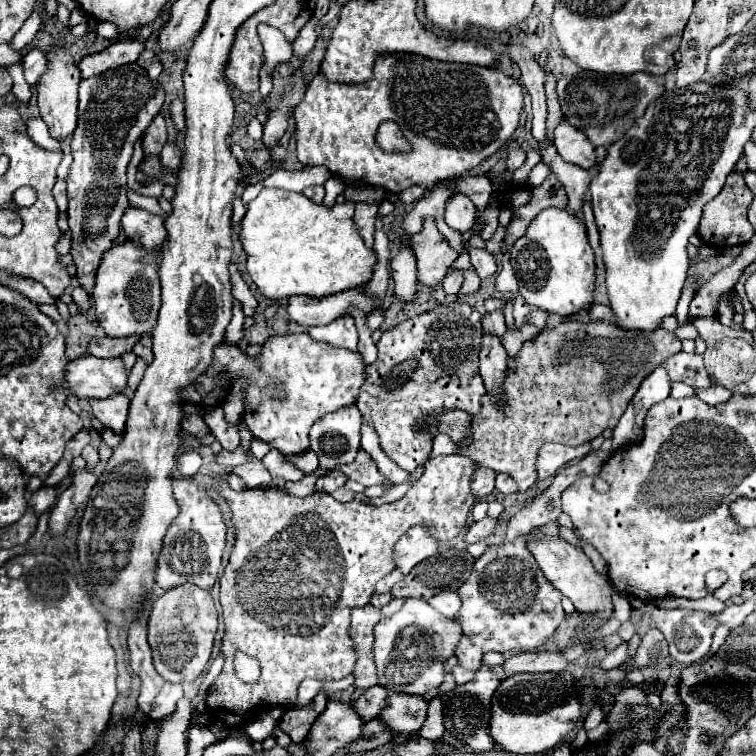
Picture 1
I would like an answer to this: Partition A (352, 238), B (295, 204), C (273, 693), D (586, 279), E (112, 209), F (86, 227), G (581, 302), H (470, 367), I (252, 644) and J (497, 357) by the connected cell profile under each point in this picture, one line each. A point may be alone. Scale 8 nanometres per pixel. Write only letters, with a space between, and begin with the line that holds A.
A B
C I
D G
E F
H
J

